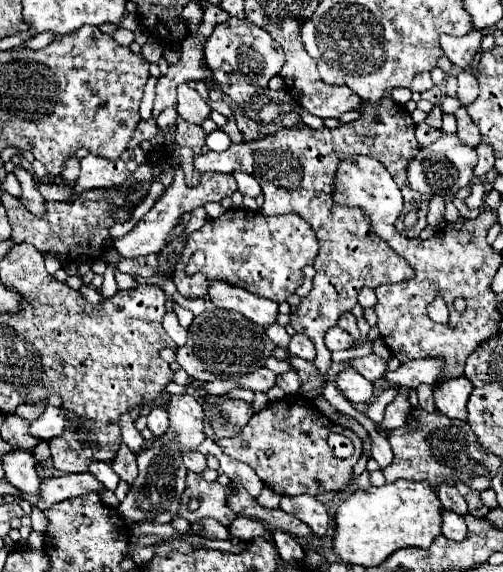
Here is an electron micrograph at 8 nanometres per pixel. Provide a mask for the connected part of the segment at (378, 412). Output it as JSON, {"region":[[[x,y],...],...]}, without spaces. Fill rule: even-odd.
{"region":[[[388,388],[388,390],[384,390],[376,400],[374,400],[374,404],[370,402],[368,404],[368,408],[366,408],[366,416],[372,420],[372,422],[381,422],[384,419],[385,409],[386,407],[398,396],[398,388]]]}

